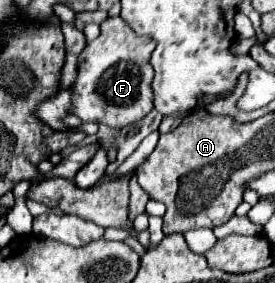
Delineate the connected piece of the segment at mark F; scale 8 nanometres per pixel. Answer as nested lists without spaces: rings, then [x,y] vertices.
[[[108,17],[100,23],[100,35],[86,43],[82,57],[78,57],[78,77],[72,89],[72,115],[82,121],[104,123],[120,129],[146,117],[154,109],[150,55],[154,41],[136,35],[122,17]]]

